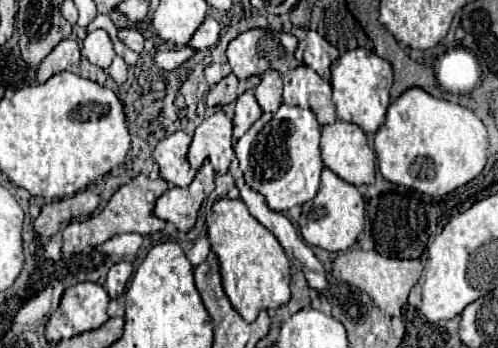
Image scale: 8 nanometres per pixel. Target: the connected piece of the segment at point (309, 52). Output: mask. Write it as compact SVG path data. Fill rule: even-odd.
M309 32L307 38L301 44L298 44L295 58L300 60L299 62L307 64L309 68L313 68L321 78L329 80L331 78L329 68L339 58L339 52L337 52L335 46L331 46L317 32Z

